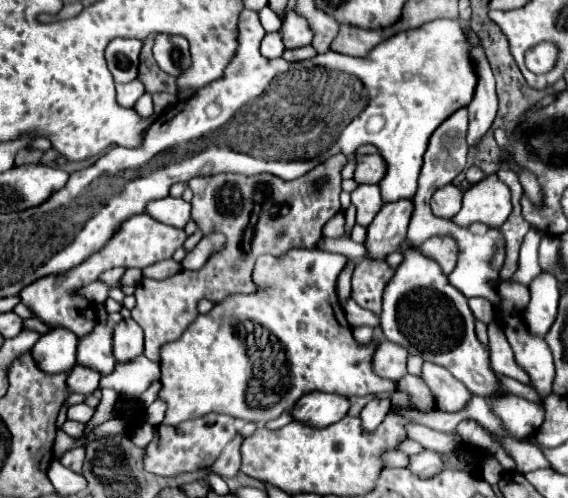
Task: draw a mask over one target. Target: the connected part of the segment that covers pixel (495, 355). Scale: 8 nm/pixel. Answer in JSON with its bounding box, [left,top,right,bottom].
[488,322,530,384]

